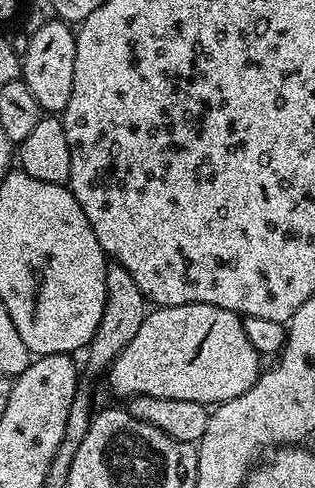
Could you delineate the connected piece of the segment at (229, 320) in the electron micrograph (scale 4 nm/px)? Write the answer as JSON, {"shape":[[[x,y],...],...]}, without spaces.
{"shape":[[[190,302],[180,306],[160,306],[152,309],[137,328],[137,336],[115,357],[105,377],[111,390],[122,400],[136,394],[165,396],[169,400],[197,400],[204,404],[228,402],[255,386],[260,376],[261,355],[253,348],[245,334],[243,318],[231,310],[217,308],[204,302]]]}

